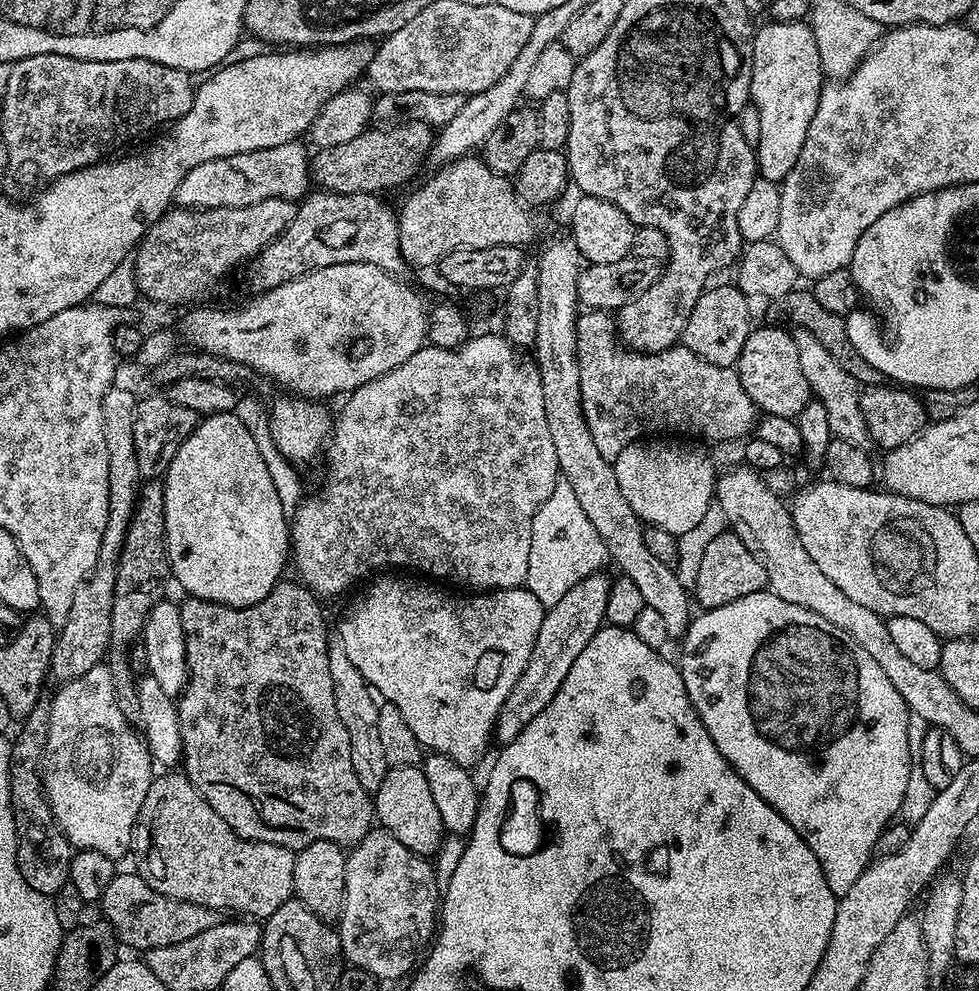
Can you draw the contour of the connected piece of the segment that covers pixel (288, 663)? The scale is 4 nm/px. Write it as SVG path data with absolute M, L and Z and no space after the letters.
M281 579L279 584L275 584L270 590L270 594L266 594L266 598L262 598L262 602L254 602L245 608L232 608L228 604L216 604L213 600L203 600L197 596L190 595L185 595L183 597L184 601L179 601L182 634L186 638L186 658L188 659L188 682L184 686L184 691L180 693L176 706L178 710L178 726L182 734L182 771L194 786L194 790L198 790L198 794L202 794L202 798L206 798L206 802L210 802L210 806L214 806L214 814L218 814L218 818L222 818L222 822L226 822L226 826L234 829L243 840L270 842L293 850L310 846L310 842L322 842L325 840L326 842L339 844L341 848L348 850L362 838L366 838L366 834L372 831L374 827L374 800L362 786L362 782L358 782L358 774L354 774L354 762L350 762L350 734L346 734L346 726L342 726L342 718L338 718L338 706L334 706L334 682L330 682L330 658L328 657L330 637L328 637L328 628L324 625L324 616L320 613L319 606L316 605L318 597L312 589L304 587L303 584L295 579L292 579L293 581L288 579Z

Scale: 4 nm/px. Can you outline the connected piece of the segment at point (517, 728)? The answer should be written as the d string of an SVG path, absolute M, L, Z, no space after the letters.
M604 574L588 576L578 582L578 586L568 590L562 596L562 602L545 611L542 630L538 630L538 642L534 644L530 662L526 670L522 670L522 678L514 684L514 690L496 720L494 736L501 745L514 742L514 738L518 738L518 734L522 734L522 730L526 730L526 726L530 726L530 722L534 722L534 718L550 706L554 694L558 694L562 682L566 682L566 674L570 674L578 654L586 650L586 642L590 642L590 638L594 638L596 631L605 623L606 598L611 585L612 580Z

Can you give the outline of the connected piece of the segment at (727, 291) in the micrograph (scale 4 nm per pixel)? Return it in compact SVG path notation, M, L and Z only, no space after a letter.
M735 283L720 284L709 287L698 298L694 310L690 310L690 318L686 318L683 347L690 349L698 358L723 368L733 367L742 354L742 346L746 346L746 338L752 333L754 321L748 309L749 297Z

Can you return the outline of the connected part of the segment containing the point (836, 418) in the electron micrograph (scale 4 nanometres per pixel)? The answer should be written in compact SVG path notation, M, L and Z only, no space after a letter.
M797 327L794 335L798 346L798 362L802 362L802 375L806 377L811 395L826 409L826 422L830 422L830 430L837 440L845 440L851 444L867 445L870 433L862 418L860 406L860 389L862 385L818 342L818 338L808 328Z

